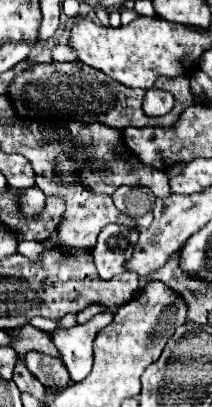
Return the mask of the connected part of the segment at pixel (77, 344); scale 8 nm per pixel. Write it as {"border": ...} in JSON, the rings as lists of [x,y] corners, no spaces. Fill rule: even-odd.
{"border":[[[102,312],[82,326],[52,332],[54,344],[60,350],[64,366],[74,382],[80,382],[82,378],[88,376],[88,370],[92,370],[92,342],[96,334],[104,330],[104,326],[108,326],[110,322],[112,314]]]}

